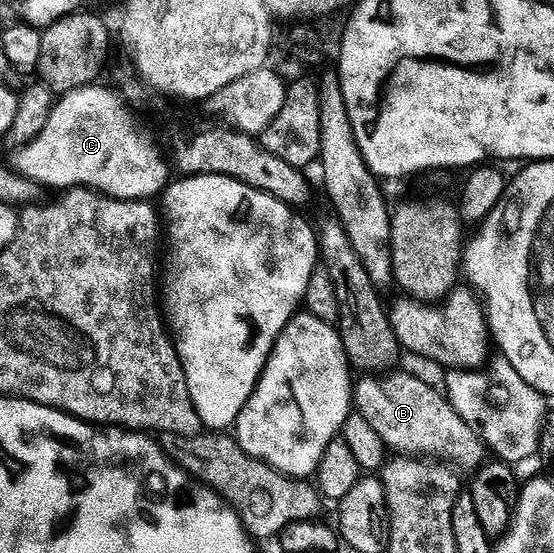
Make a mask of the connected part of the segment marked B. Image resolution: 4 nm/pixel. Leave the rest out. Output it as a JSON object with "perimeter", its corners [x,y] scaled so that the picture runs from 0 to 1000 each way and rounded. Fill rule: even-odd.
{"perimeter":[[[708,676],[686,684],[652,684],[652,693],[648,687],[639,700],[641,741],[661,754],[661,761],[668,761],[702,817],[722,826],[756,826],[765,834],[796,830],[838,852],[857,854],[875,835],[874,819],[877,821],[877,808],[857,776],[769,687],[756,685],[751,678]]]}

